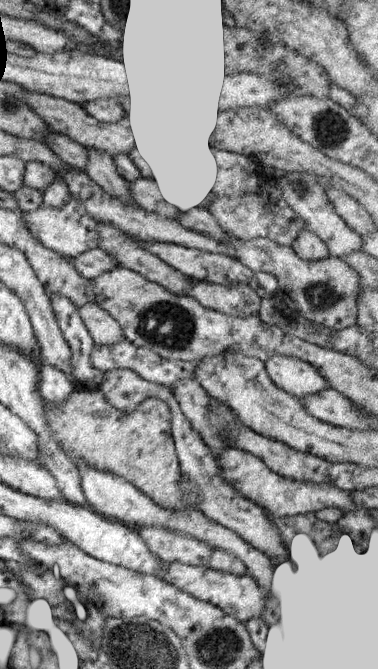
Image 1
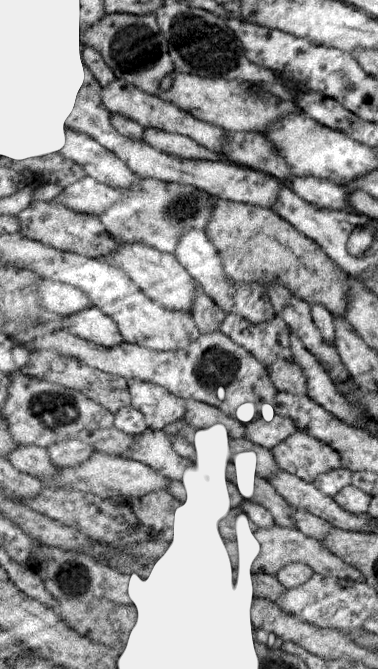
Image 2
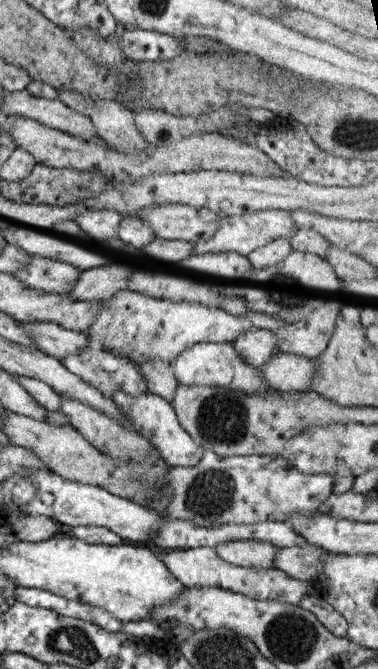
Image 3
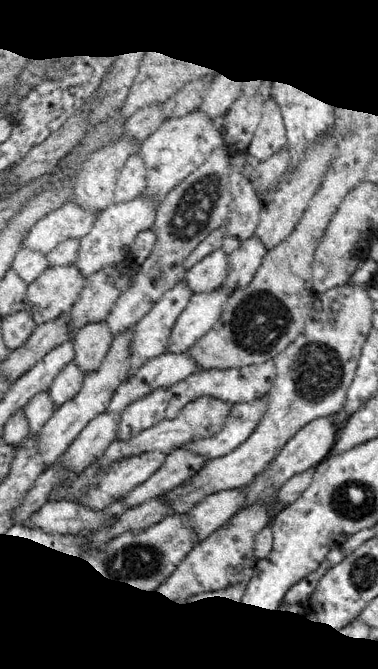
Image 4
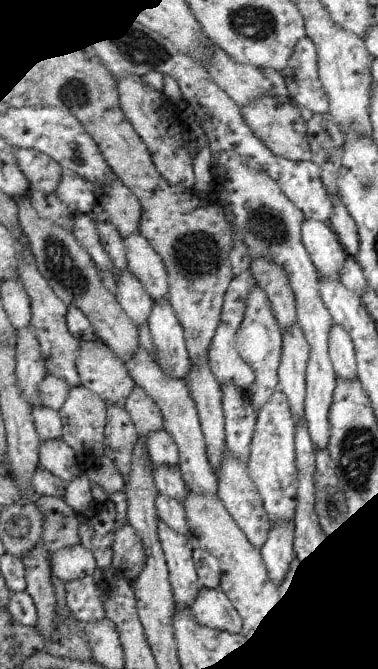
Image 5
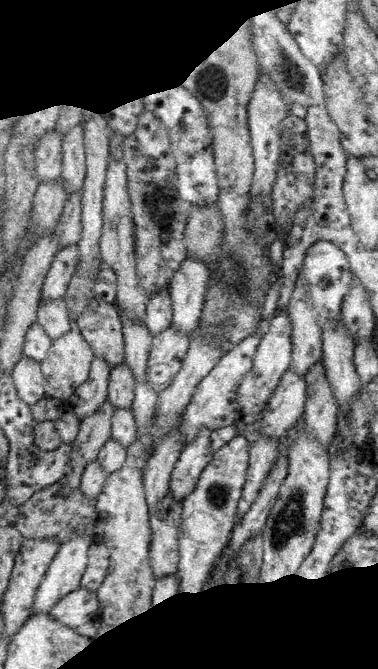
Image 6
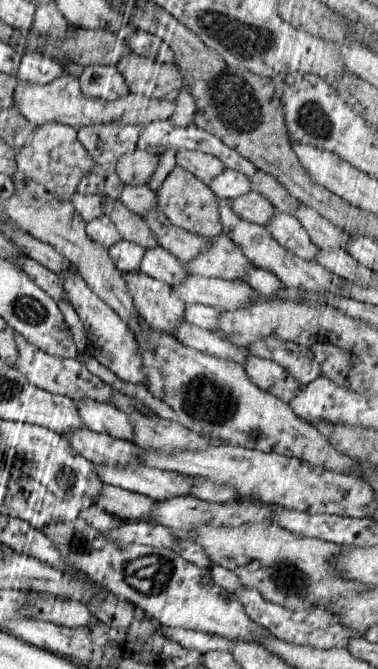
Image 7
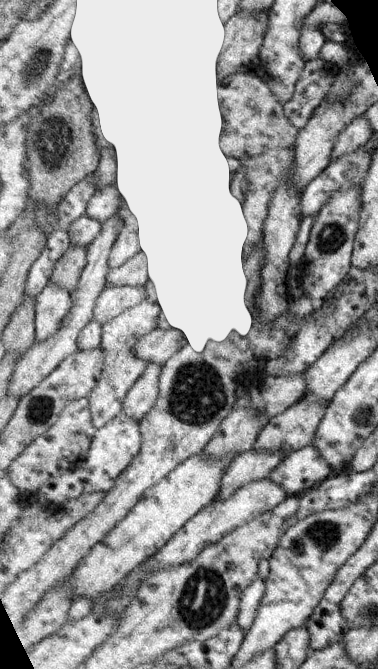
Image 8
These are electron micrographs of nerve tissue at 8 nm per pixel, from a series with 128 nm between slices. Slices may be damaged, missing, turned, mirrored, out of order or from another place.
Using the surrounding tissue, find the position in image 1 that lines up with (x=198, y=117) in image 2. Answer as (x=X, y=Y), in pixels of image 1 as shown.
(x=154, y=582)

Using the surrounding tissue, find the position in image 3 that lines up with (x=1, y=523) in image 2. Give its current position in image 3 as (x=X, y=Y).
(x=309, y=168)

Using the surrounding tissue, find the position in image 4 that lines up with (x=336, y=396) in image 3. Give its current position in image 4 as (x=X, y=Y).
(x=294, y=220)

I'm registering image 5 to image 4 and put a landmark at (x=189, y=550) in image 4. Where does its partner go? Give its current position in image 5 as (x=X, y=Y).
(x=368, y=416)

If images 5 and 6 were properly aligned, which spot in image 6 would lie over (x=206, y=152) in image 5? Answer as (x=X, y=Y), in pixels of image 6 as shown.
(x=299, y=197)

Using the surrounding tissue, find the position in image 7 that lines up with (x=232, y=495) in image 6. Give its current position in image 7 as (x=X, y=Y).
(x=26, y=321)

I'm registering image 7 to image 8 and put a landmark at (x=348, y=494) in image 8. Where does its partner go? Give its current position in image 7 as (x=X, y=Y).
(x=112, y=547)

